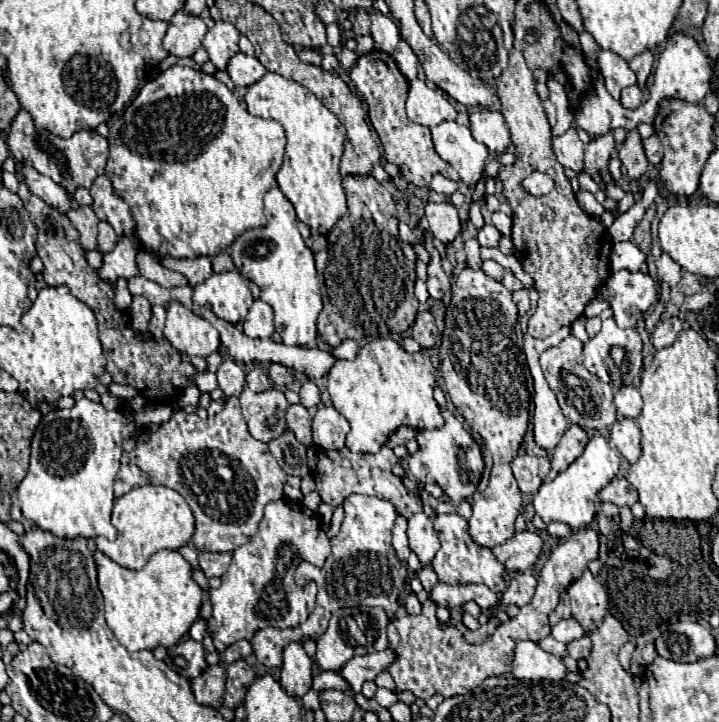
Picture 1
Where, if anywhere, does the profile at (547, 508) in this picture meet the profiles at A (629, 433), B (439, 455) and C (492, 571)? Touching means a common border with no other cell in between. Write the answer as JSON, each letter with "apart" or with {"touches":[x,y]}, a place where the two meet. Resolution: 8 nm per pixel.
{"A":{"touches":[615,447]},"B":"apart","C":"apart"}

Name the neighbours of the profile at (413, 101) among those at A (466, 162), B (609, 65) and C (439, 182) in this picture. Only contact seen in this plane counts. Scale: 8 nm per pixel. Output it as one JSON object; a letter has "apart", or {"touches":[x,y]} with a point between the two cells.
{"A":{"touches":[442,121]},"B":"apart","C":"apart"}

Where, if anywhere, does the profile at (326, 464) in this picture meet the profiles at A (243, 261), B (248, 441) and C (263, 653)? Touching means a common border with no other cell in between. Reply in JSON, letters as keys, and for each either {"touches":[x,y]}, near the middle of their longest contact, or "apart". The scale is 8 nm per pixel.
{"A":"apart","B":"apart","C":{"touches":[375,496]}}

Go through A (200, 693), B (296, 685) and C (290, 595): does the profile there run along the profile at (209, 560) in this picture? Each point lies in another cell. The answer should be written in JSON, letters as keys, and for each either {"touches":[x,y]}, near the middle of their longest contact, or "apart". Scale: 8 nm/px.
{"A":"apart","B":"apart","C":{"touches":[228,566]}}

